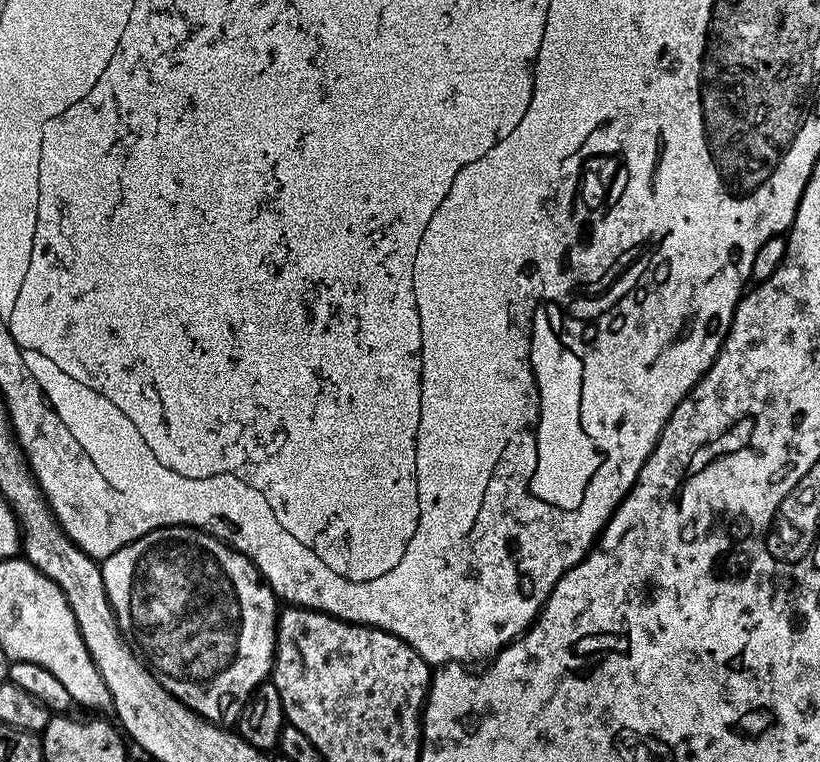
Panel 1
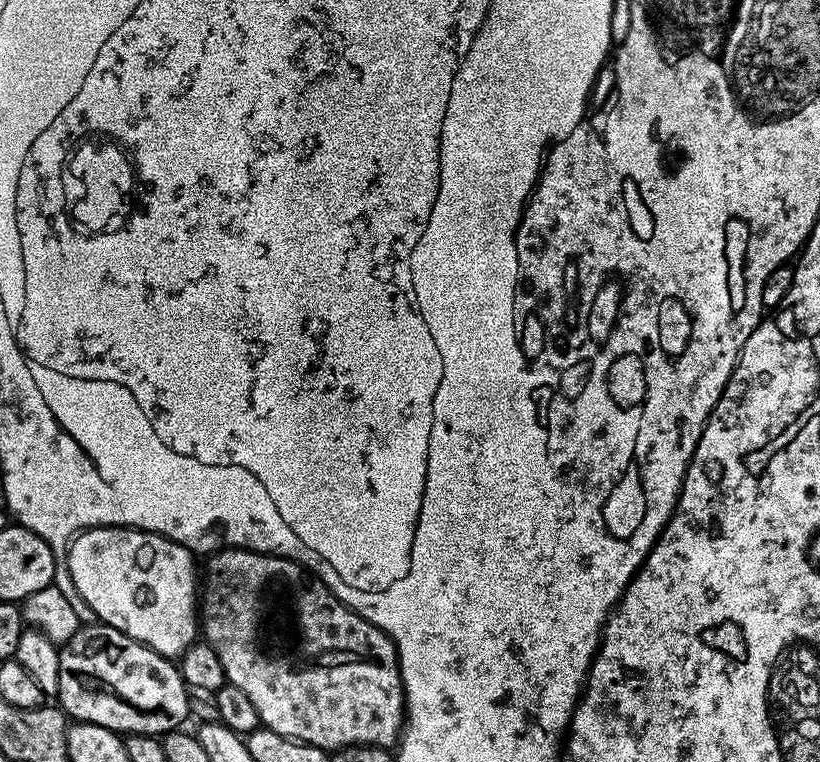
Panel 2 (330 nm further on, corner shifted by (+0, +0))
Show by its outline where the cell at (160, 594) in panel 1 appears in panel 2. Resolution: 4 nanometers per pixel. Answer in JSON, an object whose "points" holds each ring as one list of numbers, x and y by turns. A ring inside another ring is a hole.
{"points":[[90,528,73,538,72,543,68,545,66,567,68,567,68,576,76,587,75,595,77,597,80,595,92,607,92,612,96,615,93,617,97,621,114,626,122,634,154,649,158,654,169,658,179,658,191,644,197,643,198,640,198,564,196,568,192,560,195,560,193,553,187,548,182,547,178,542,159,536,157,532,141,532,139,528]]}

